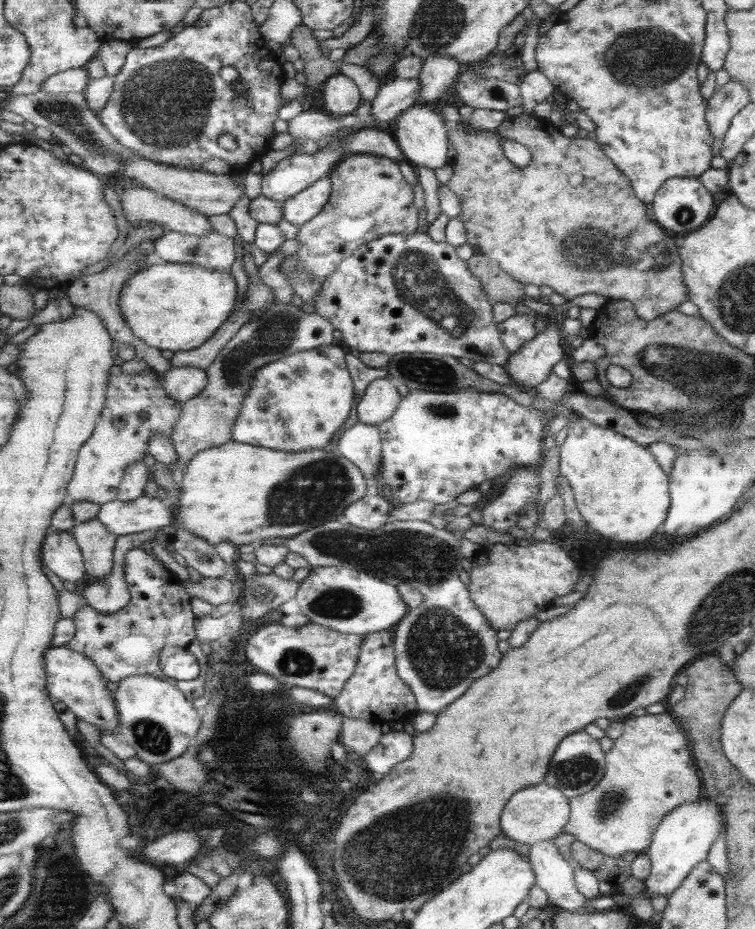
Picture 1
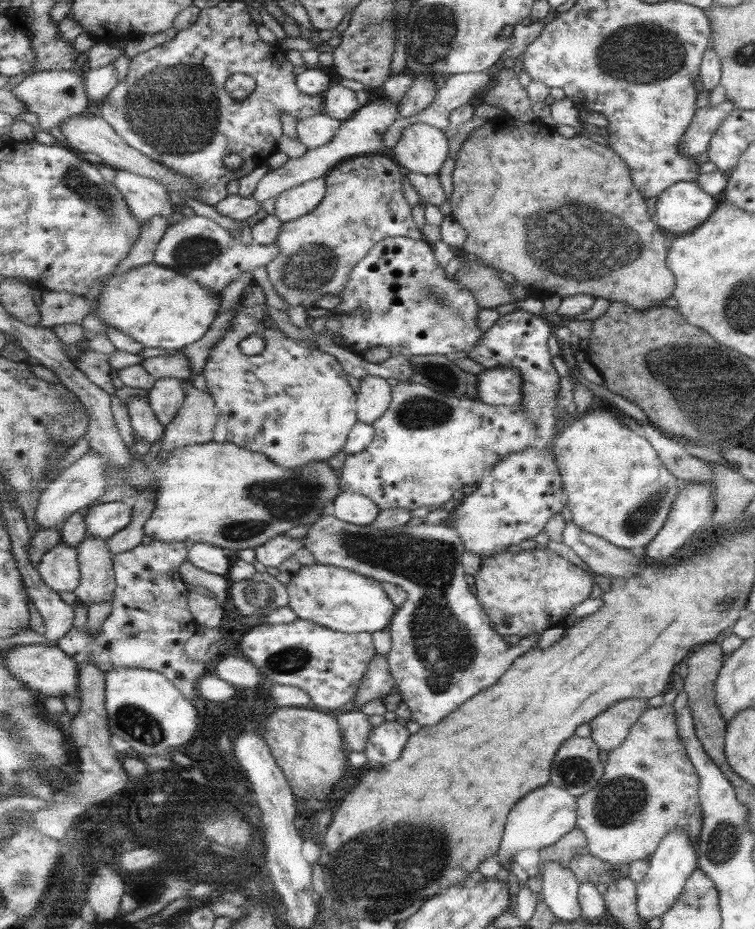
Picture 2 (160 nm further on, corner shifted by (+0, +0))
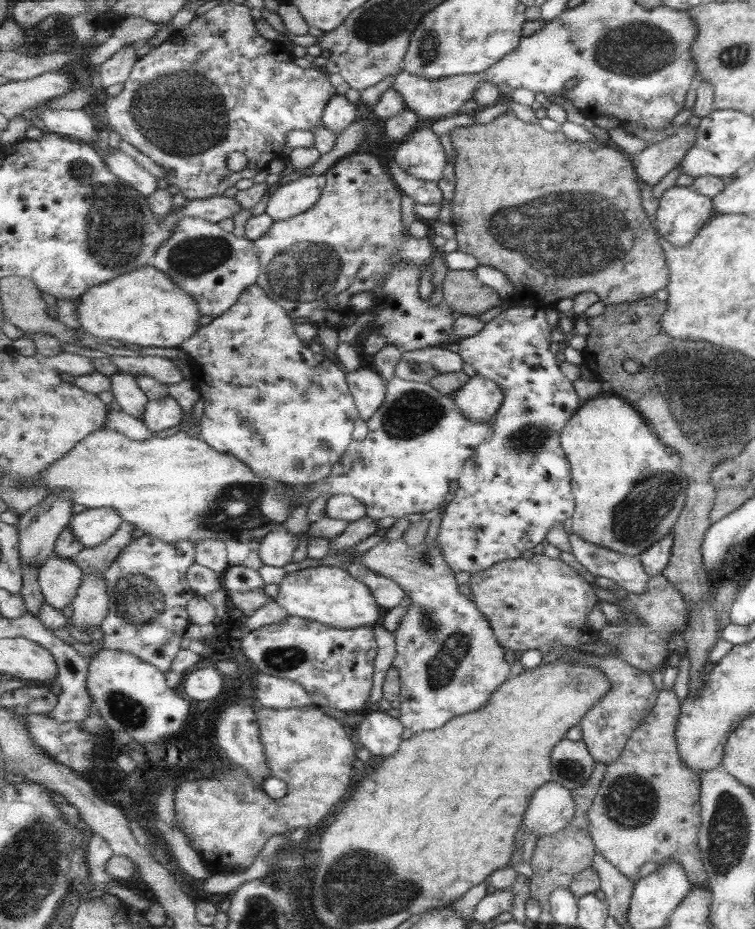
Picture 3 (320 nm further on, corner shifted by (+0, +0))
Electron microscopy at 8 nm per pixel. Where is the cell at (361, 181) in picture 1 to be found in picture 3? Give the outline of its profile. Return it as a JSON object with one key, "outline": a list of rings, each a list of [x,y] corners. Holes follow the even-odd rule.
{"outline":[[[358,150],[343,156],[324,177],[328,183],[313,209],[287,220],[275,221],[265,236],[255,240],[262,268],[256,284],[292,319],[307,318],[313,326],[337,328],[351,312],[351,298],[358,292],[375,290],[392,272],[392,264],[396,264],[398,258],[417,266],[426,266],[440,249],[426,237],[415,238],[409,235],[408,230],[403,232],[401,190],[385,170],[383,162],[371,152]]]}

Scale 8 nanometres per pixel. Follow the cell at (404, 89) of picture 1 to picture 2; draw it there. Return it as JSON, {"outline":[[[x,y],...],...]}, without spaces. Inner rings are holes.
{"outline":[[[384,94],[375,101],[362,106],[351,118],[341,122],[335,138],[319,148],[310,148],[305,156],[288,160],[277,160],[277,166],[269,171],[259,182],[251,197],[259,203],[277,199],[285,190],[291,190],[305,182],[326,177],[339,164],[357,155],[377,155],[384,153],[384,133],[400,117],[399,102],[390,100]]]}

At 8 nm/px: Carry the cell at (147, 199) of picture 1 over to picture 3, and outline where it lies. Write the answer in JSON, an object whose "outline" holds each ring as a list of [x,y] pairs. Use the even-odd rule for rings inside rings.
{"outline":[[[121,145],[118,149],[109,147],[102,158],[113,174],[131,185],[131,188],[135,188],[147,200],[151,198],[151,194],[155,190],[158,190],[158,179],[151,172],[143,170],[143,166],[139,162],[135,162],[129,154],[125,154],[125,145]]]}

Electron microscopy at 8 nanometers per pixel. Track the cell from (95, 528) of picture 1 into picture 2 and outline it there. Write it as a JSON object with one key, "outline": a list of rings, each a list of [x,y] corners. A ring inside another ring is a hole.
{"outline":[[[88,534],[77,547],[81,582],[74,590],[82,605],[110,602],[117,588],[114,554],[109,550],[108,539]]]}

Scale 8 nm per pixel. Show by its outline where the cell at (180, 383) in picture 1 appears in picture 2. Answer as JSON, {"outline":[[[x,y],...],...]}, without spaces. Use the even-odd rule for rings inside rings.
{"outline":[[[183,378],[156,379],[155,386],[148,391],[147,399],[163,426],[173,423],[184,405],[186,392]]]}

